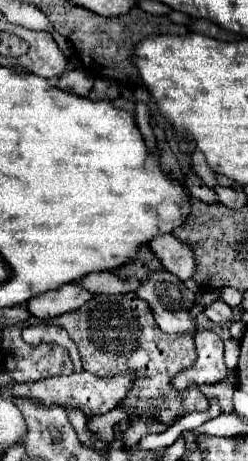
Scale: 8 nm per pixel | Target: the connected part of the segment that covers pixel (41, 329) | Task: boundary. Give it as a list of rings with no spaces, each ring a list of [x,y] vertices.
[[[41,323],[41,325],[31,325],[31,327],[25,327],[23,329],[23,339],[29,343],[29,345],[39,345],[39,343],[55,343],[55,345],[61,345],[65,347],[69,353],[71,353],[71,361],[75,365],[75,373],[81,373],[83,367],[81,367],[81,359],[79,359],[79,353],[77,353],[77,347],[75,343],[69,339],[67,331],[59,325],[51,325],[51,323]]]

